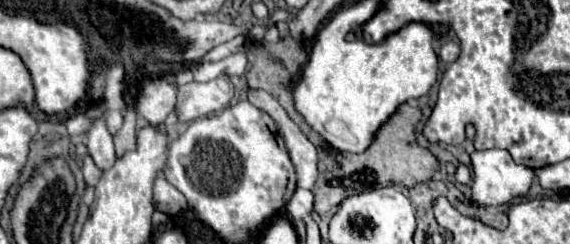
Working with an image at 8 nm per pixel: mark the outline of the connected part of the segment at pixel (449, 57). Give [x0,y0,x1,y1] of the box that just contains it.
[441,41,459,63]

